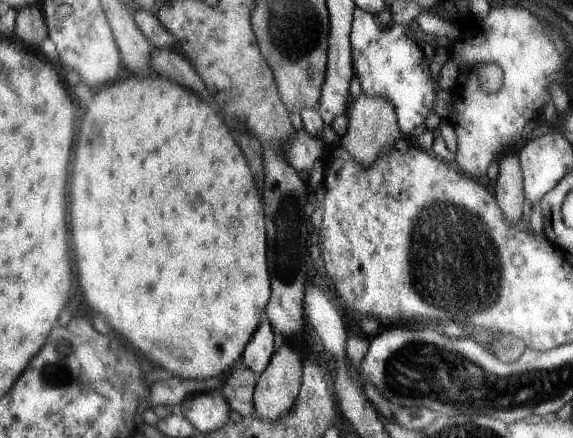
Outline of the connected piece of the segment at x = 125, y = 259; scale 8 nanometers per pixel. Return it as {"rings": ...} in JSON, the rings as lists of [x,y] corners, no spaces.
{"rings":[[[130,75],[122,81],[108,83],[106,87],[102,85],[102,91],[88,103],[76,143],[76,165],[72,171],[72,229],[80,283],[86,291],[90,307],[100,313],[100,323],[110,323],[138,351],[142,351],[154,363],[166,367],[166,371],[172,375],[186,379],[208,379],[218,377],[224,371],[232,373],[230,369],[240,365],[244,349],[252,339],[256,339],[260,321],[264,321],[264,311],[272,297],[272,281],[268,271],[268,231],[264,219],[262,193],[244,151],[234,141],[224,117],[220,119],[216,107],[208,105],[206,101],[198,103],[194,91],[162,75]]]}

